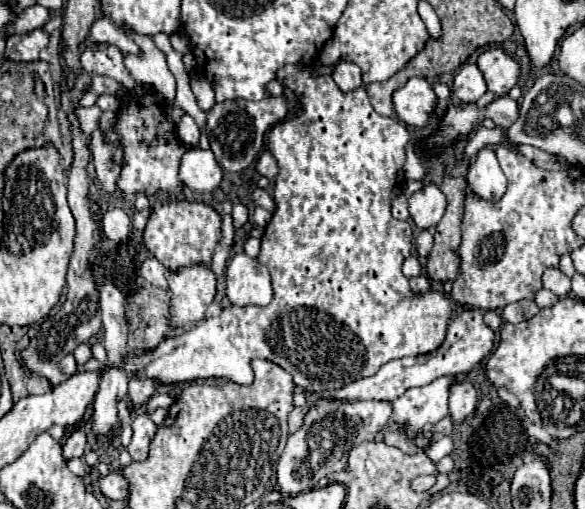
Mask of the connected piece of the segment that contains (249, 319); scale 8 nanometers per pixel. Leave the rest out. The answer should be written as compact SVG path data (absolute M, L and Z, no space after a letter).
M302 64L282 66L276 74L276 80L296 94L300 110L292 118L286 118L286 120L274 124L268 132L268 150L274 154L274 158L278 162L278 176L274 180L274 192L272 192L274 202L276 202L276 210L274 210L274 216L264 230L258 262L264 264L270 270L274 300L268 306L260 306L260 308L240 308L240 306L224 308L220 316L206 318L206 320L198 322L196 326L176 334L174 338L162 340L152 350L144 350L142 354L124 356L122 368L128 372L128 376L152 378L158 384L182 384L182 382L192 382L192 380L224 378L224 380L230 380L230 382L236 382L236 384L242 384L242 386L250 386L252 380L254 380L254 370L252 370L250 362L254 358L262 358L262 360L270 360L270 362L282 366L288 374L292 374L294 384L298 388L306 390L306 392L324 392L324 390L334 392L334 390L340 390L342 386L346 386L354 380L374 376L378 372L378 368L382 364L390 362L390 360L404 358L404 356L418 356L418 354L436 350L442 344L442 338L446 336L446 328L448 328L448 322L450 322L450 316L452 316L450 298L446 298L444 292L416 294L416 292L410 290L408 278L404 278L404 274L402 274L402 262L410 256L410 250L412 250L412 226L410 226L410 222L400 222L390 214L392 200L402 192L404 182L400 182L400 180L405 180L403 166L404 160L406 160L408 130L406 130L404 122L378 114L372 108L370 98L368 98L366 90L362 86L352 90L352 92L342 92L330 76L314 76Z

